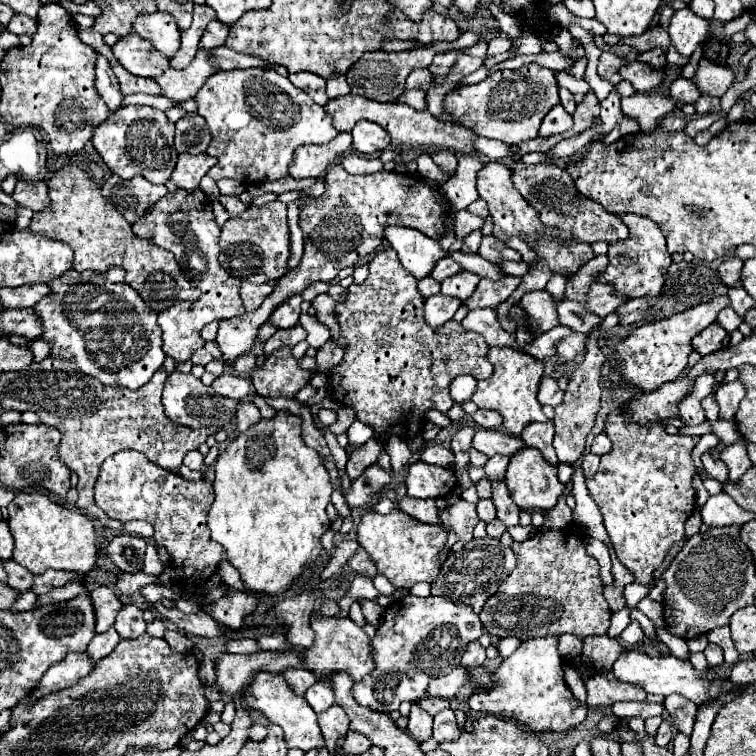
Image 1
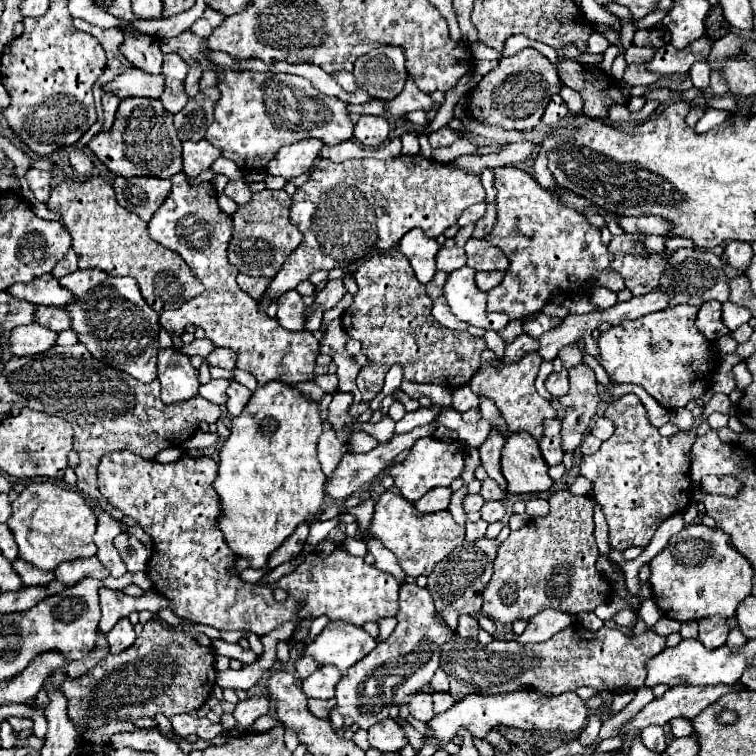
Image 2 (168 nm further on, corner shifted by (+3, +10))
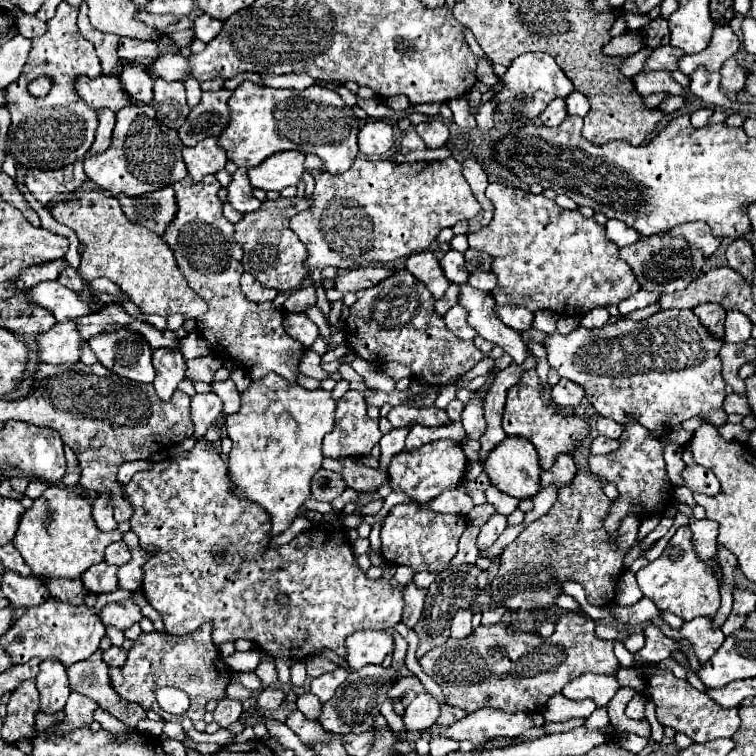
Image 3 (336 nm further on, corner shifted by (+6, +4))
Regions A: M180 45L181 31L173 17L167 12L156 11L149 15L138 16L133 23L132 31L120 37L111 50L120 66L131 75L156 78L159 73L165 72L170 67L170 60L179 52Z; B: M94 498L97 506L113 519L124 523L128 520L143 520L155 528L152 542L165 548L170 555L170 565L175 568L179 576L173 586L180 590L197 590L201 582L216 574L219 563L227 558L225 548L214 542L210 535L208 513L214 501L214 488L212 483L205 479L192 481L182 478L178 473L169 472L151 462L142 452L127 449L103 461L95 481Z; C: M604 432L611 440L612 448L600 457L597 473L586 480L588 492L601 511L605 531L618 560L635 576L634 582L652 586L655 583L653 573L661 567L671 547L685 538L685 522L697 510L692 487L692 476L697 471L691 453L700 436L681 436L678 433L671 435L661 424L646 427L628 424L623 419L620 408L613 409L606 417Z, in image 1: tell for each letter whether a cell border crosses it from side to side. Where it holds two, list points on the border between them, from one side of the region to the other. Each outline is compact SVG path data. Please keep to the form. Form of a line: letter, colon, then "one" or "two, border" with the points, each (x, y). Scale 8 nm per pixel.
A: two, border (131, 32), (135, 31), (146, 39), (169, 61)
B: one
C: one

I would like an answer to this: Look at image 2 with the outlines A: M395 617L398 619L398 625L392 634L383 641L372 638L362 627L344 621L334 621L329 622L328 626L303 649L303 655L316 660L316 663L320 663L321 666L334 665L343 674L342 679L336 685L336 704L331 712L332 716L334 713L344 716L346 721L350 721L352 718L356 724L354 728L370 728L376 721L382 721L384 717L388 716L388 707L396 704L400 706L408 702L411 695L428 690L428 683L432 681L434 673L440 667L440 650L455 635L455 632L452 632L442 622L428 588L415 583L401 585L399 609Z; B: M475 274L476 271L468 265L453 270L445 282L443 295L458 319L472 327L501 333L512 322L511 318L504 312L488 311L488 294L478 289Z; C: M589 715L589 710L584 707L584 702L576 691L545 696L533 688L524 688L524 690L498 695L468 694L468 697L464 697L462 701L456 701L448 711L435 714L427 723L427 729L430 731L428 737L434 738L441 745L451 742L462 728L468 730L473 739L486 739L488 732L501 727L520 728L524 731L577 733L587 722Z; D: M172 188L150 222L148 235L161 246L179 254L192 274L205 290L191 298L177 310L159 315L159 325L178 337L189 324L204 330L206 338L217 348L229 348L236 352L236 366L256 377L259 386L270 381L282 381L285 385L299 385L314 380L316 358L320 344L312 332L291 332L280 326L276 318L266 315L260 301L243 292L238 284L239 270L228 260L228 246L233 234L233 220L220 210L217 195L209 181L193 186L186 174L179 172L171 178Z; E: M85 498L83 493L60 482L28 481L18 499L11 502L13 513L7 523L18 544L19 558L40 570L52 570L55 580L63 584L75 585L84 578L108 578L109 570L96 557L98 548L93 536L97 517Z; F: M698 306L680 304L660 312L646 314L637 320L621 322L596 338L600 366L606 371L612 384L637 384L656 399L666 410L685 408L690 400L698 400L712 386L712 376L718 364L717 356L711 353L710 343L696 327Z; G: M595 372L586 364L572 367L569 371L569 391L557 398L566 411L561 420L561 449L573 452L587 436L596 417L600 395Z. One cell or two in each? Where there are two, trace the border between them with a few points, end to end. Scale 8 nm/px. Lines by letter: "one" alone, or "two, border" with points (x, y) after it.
A: two, border (378, 640), (375, 647), (354, 663), (344, 675)
B: one
C: one
D: one
E: two, border (95, 556), (64, 561), (53, 571)
F: one
G: one

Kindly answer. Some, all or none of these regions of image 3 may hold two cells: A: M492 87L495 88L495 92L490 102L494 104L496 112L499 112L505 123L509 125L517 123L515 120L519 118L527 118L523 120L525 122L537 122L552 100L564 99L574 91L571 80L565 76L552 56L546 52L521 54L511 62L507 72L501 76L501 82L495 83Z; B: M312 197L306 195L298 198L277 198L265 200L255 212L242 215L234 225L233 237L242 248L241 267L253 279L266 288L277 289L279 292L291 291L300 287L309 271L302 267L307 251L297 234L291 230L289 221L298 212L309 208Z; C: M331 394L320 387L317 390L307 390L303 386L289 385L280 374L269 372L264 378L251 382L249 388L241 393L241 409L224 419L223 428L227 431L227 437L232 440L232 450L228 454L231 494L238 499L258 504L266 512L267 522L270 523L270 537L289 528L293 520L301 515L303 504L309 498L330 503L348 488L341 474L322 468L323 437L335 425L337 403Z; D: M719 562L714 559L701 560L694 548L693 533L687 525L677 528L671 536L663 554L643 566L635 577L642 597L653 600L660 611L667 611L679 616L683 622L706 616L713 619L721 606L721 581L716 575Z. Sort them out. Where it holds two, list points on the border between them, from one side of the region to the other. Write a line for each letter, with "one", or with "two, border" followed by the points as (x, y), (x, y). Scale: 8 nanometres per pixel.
A: one
B: one
C: two, border (321, 466), (311, 478), (310, 495), (312, 497)
D: one

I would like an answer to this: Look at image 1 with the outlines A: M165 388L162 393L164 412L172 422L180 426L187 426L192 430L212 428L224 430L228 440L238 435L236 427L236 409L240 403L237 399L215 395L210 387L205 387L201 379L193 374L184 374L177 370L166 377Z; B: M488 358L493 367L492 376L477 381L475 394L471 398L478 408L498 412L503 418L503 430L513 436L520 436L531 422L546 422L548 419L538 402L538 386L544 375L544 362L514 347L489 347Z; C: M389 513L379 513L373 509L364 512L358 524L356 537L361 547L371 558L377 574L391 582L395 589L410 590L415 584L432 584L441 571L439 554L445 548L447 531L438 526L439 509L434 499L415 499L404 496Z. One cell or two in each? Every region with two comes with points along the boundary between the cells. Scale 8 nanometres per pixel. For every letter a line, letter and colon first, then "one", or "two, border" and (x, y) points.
A: one
B: one
C: two, border (395, 507), (408, 513), (418, 521), (437, 524)

